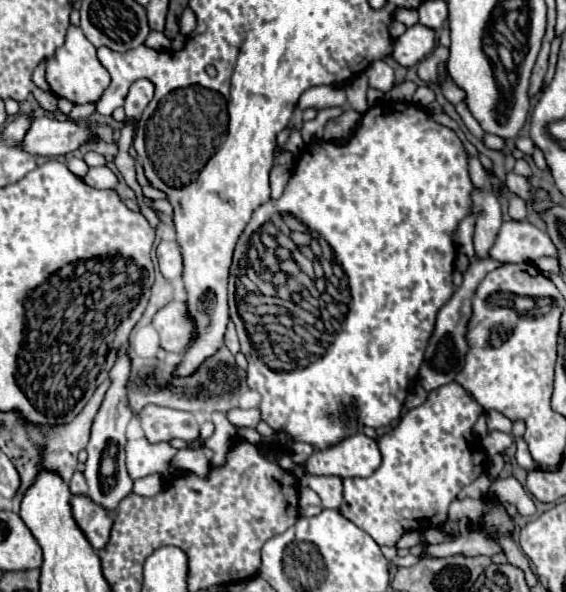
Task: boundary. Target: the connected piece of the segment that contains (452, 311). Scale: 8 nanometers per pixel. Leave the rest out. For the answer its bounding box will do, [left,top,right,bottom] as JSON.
[420,216,502,392]

